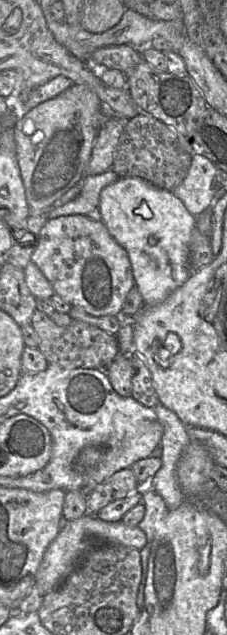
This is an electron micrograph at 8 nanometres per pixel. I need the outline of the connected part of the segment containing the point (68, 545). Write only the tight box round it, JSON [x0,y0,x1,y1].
[35,513,146,596]

